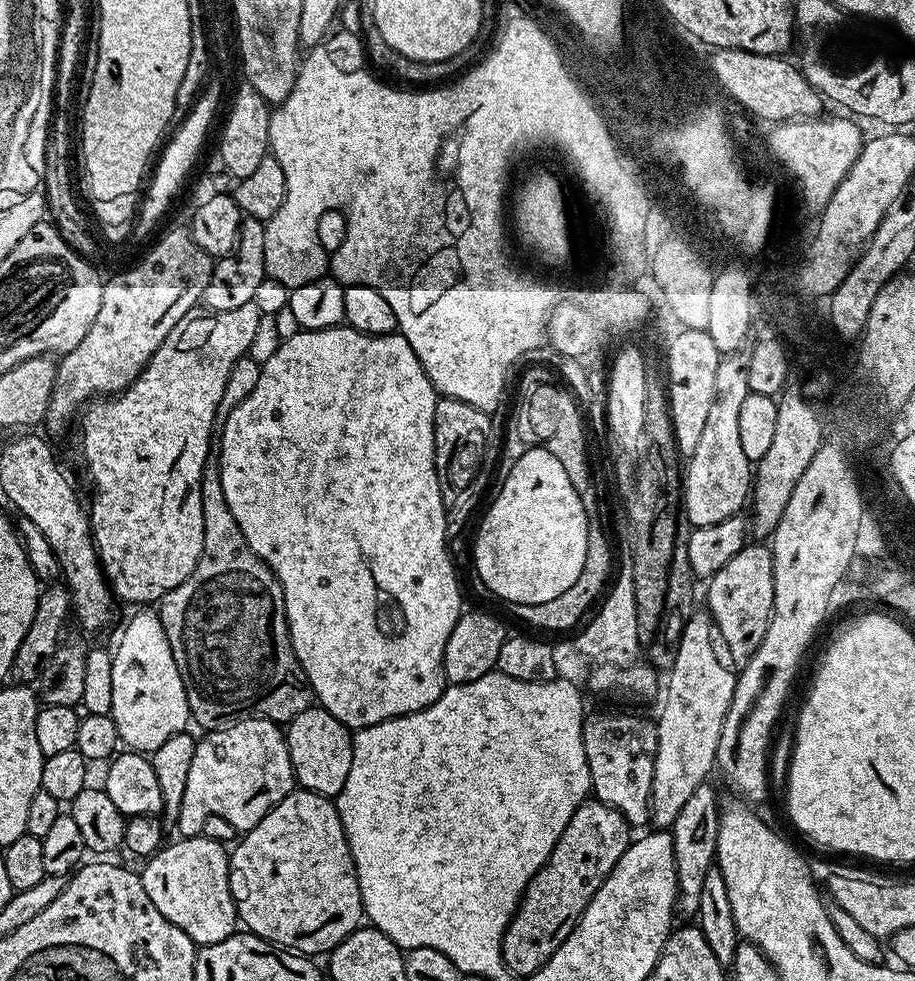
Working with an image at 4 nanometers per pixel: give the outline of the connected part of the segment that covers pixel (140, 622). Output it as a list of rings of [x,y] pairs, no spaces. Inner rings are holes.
[[[136,610],[128,620],[112,652],[112,693],[110,702],[112,720],[120,731],[119,743],[125,749],[151,754],[174,734],[189,727],[188,699],[178,662],[170,650],[166,630],[160,621],[159,611]]]

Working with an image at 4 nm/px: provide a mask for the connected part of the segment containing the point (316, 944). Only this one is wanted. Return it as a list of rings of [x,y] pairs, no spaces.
[[[297,787],[286,798],[282,798],[282,802],[278,802],[278,806],[274,806],[269,810],[266,818],[262,818],[262,822],[258,822],[258,826],[254,826],[249,832],[243,833],[235,841],[234,847],[228,857],[230,894],[236,903],[236,915],[239,923],[252,935],[260,936],[269,944],[277,945],[285,950],[295,950],[301,954],[313,954],[312,952],[328,954],[331,953],[333,948],[339,946],[355,928],[361,927],[365,914],[360,891],[358,890],[358,874],[354,866],[354,858],[350,854],[350,846],[346,838],[346,830],[342,826],[342,818],[338,814],[335,803],[329,797],[311,792],[309,788]]]

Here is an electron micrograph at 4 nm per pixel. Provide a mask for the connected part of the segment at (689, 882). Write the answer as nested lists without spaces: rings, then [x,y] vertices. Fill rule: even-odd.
[[[705,782],[690,794],[686,806],[678,814],[670,829],[674,842],[674,862],[678,874],[677,909],[681,913],[694,914],[698,910],[698,898],[702,895],[702,881],[716,862],[718,846],[718,826],[720,825],[721,805],[716,804],[716,792],[711,783]]]

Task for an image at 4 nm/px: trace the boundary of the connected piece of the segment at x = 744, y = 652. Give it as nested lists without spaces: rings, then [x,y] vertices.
[[[745,543],[744,548],[738,550],[738,554],[734,554],[734,558],[730,558],[730,562],[726,562],[726,566],[718,569],[706,584],[706,588],[708,588],[707,611],[711,615],[719,639],[722,644],[722,639],[724,639],[724,644],[728,647],[729,654],[732,655],[731,663],[736,666],[743,666],[754,654],[754,650],[758,650],[758,646],[762,646],[762,638],[766,638],[766,626],[773,618],[774,578],[772,575],[774,566],[772,565],[772,550],[771,547],[764,545],[763,548],[760,544],[752,543]]]

